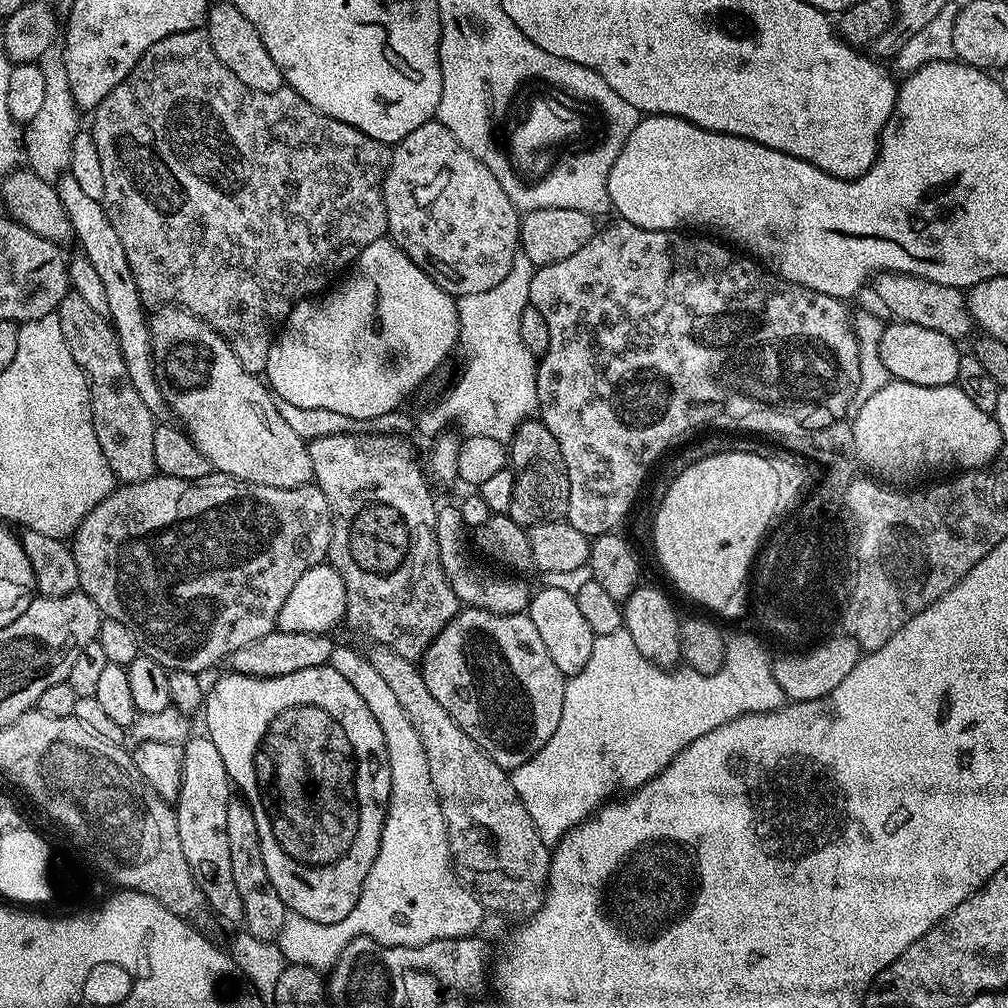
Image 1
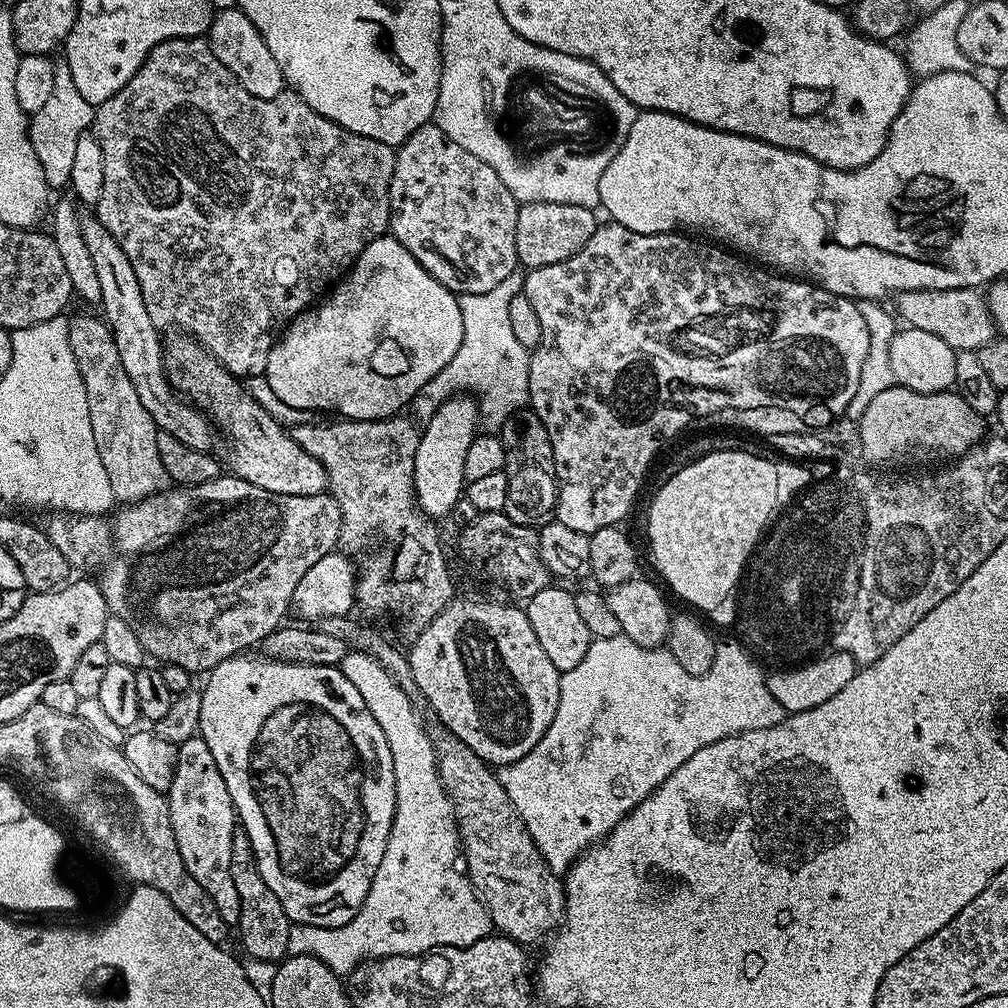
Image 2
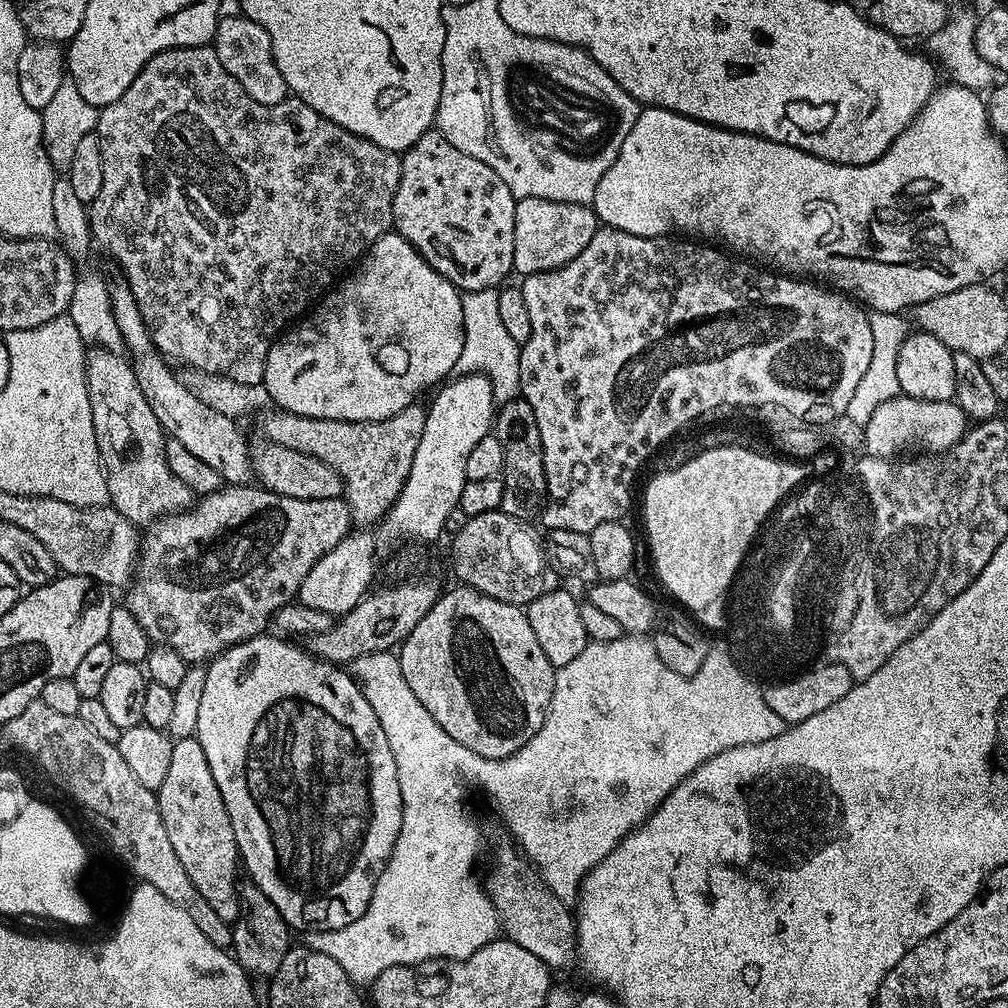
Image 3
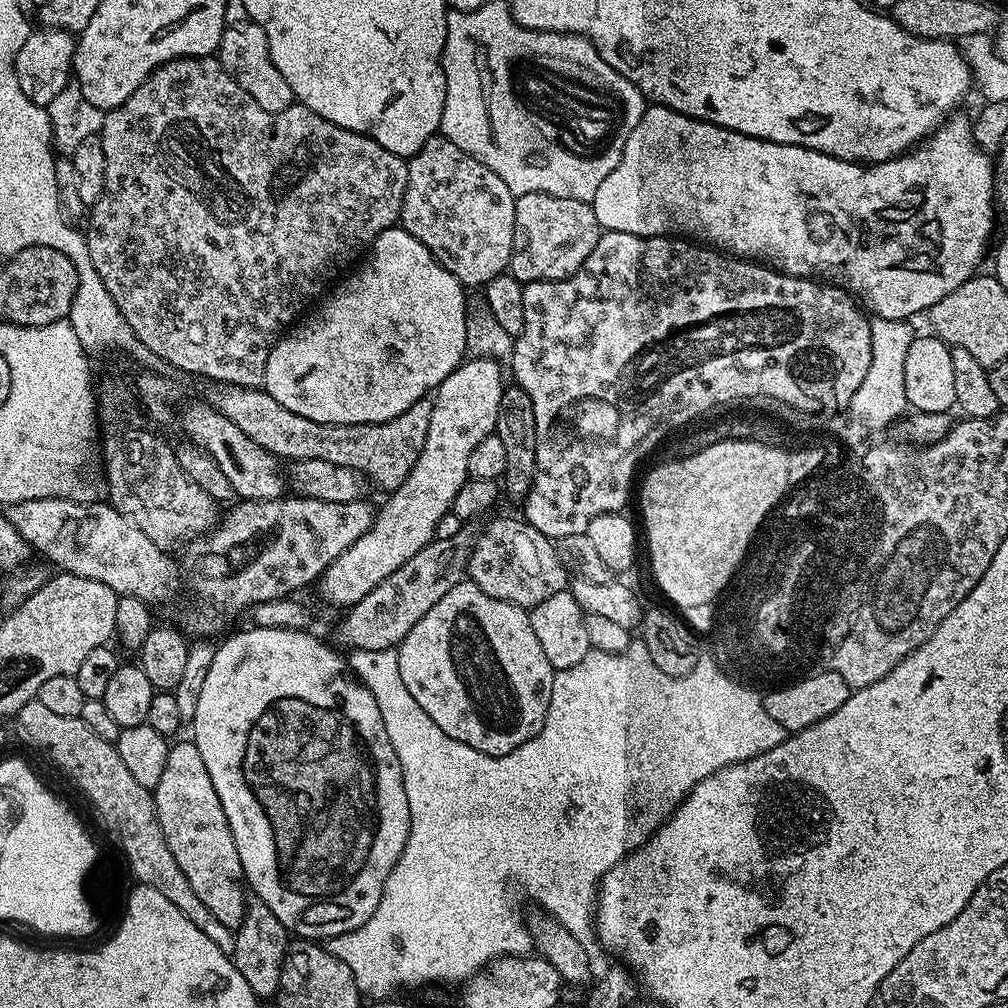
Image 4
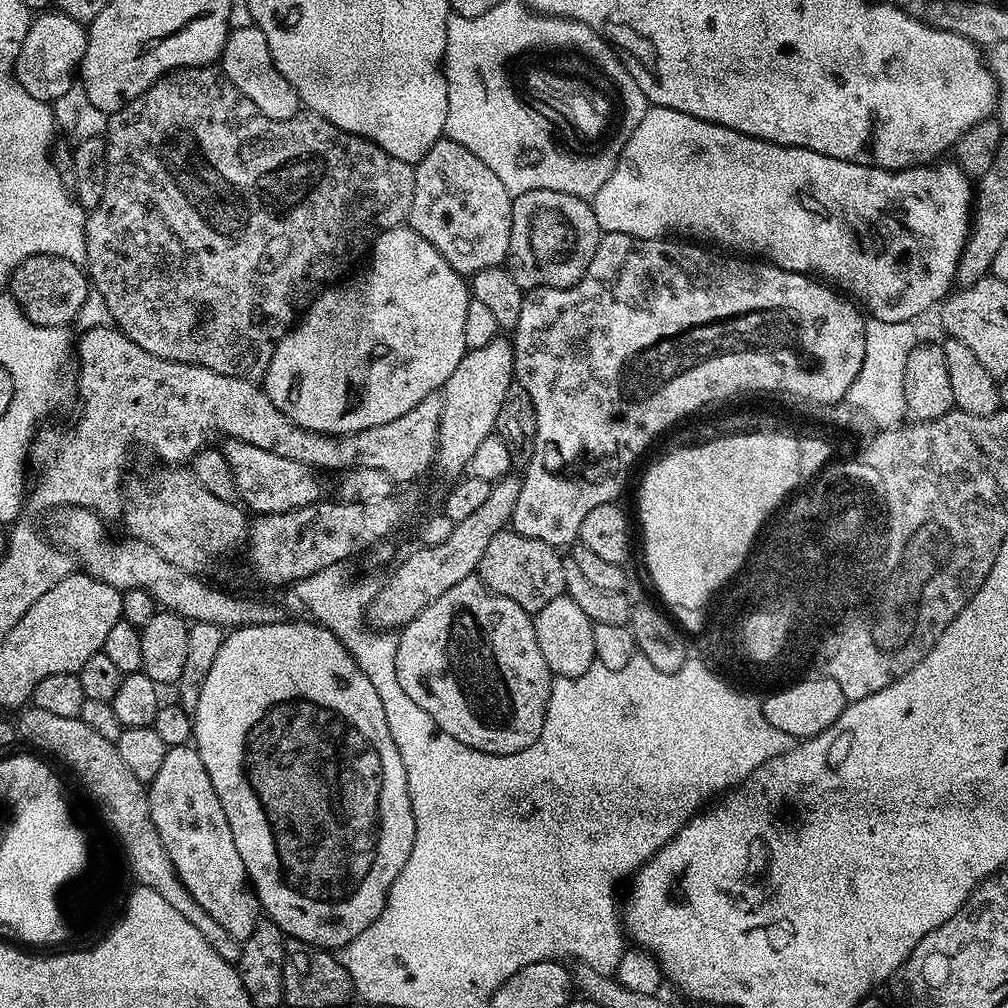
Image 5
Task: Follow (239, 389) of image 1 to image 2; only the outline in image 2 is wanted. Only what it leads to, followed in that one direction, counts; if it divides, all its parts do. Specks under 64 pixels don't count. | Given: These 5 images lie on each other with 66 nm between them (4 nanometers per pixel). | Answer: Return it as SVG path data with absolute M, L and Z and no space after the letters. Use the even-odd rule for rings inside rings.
M176 334L172 341L164 344L164 369L172 387L195 404L221 433L224 432L232 439L232 468L235 475L242 477L254 486L262 486L262 490L270 490L270 494L294 494L295 496L309 496L328 492L328 475L318 462L298 442L294 442L291 431L283 428L250 393L244 388L237 377L231 376L223 366L210 355L198 341L187 334Z

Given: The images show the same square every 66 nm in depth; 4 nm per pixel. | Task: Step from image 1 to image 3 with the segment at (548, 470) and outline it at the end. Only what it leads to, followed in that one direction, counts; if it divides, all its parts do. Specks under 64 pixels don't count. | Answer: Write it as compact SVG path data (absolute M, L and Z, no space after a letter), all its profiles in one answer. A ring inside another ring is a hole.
M517 398L499 405L494 421L494 435L498 442L502 442L502 450L506 454L499 511L519 520L535 521L535 516L537 519L541 515L548 491L542 454L542 434L538 434L538 418L534 418L534 409L530 407L530 402Z

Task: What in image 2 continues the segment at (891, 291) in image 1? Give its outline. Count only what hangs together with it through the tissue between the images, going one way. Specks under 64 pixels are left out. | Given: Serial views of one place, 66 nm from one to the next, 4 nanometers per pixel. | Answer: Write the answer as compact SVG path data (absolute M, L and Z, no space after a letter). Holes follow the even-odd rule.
M974 288L950 290L906 290L895 293L894 312L907 327L934 334L957 352L979 352L982 346L997 339L996 324L988 309L987 299Z

